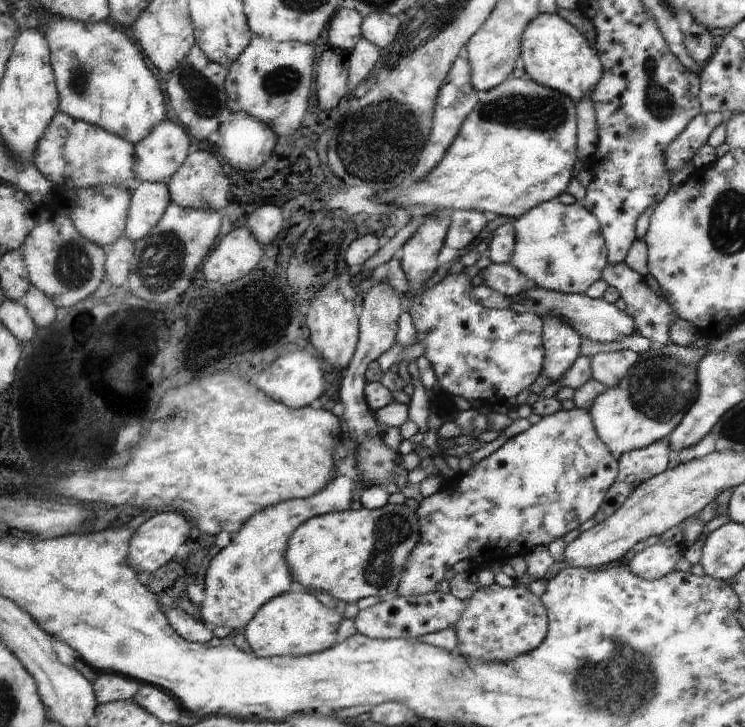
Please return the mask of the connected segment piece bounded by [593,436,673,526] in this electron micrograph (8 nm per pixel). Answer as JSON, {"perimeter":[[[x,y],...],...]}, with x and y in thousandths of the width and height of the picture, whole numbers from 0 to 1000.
{"perimeter":[[[895,600],[874,611],[871,616],[834,624],[834,655],[828,655],[828,666],[817,671],[817,682],[812,682],[812,693],[807,693],[804,704],[796,710],[799,724],[804,724],[823,704],[828,704],[834,693],[847,682],[847,674],[852,674],[858,666],[868,663],[871,657],[893,649],[901,619],[903,616]]]}

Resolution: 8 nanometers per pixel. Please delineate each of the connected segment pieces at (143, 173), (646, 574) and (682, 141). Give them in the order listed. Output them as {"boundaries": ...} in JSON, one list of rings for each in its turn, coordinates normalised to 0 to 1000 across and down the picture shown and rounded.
{"boundaries":[[[[221,165],[203,187],[189,193],[181,204],[181,237],[184,250],[227,250],[248,226],[256,206],[254,179],[243,171]]],[[[890,748],[868,751],[844,770],[847,787],[866,798],[887,798],[890,792],[895,792],[906,781],[914,781],[917,776],[919,773],[914,757],[909,751],[895,754]]],[[[936,157],[922,176],[911,184],[911,190],[906,190],[906,195],[901,195],[893,206],[893,226],[898,228],[898,234],[911,234],[917,231],[917,226],[922,226],[930,212],[949,195],[954,179],[968,171],[973,165],[973,157]]]]}

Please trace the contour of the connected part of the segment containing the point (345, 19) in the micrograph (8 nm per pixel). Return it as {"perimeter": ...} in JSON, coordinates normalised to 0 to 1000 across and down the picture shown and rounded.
{"perimeter":[[[460,11],[447,25],[447,33],[442,36],[442,61],[447,66],[460,66],[474,72],[482,55],[487,52],[487,19],[474,11]]]}

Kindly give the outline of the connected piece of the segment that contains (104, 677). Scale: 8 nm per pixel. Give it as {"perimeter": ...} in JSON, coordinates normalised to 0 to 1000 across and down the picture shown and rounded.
{"perimeter":[[[138,924],[128,935],[125,946],[130,952],[130,968],[149,968],[149,966],[160,966],[160,963],[179,963],[187,955],[189,944],[184,935],[176,935],[170,930]]]}

